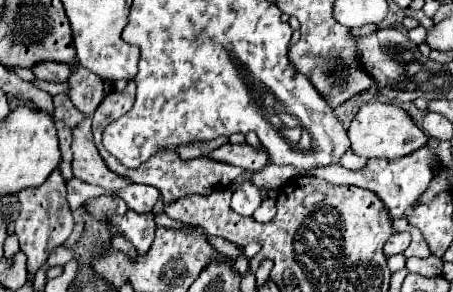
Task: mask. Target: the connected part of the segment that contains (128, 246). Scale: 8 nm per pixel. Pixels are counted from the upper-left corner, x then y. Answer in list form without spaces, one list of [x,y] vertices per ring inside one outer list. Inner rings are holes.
[[[122,236],[114,237],[111,240],[111,244],[114,248],[125,252],[132,260],[138,256],[138,252],[135,247]]]

